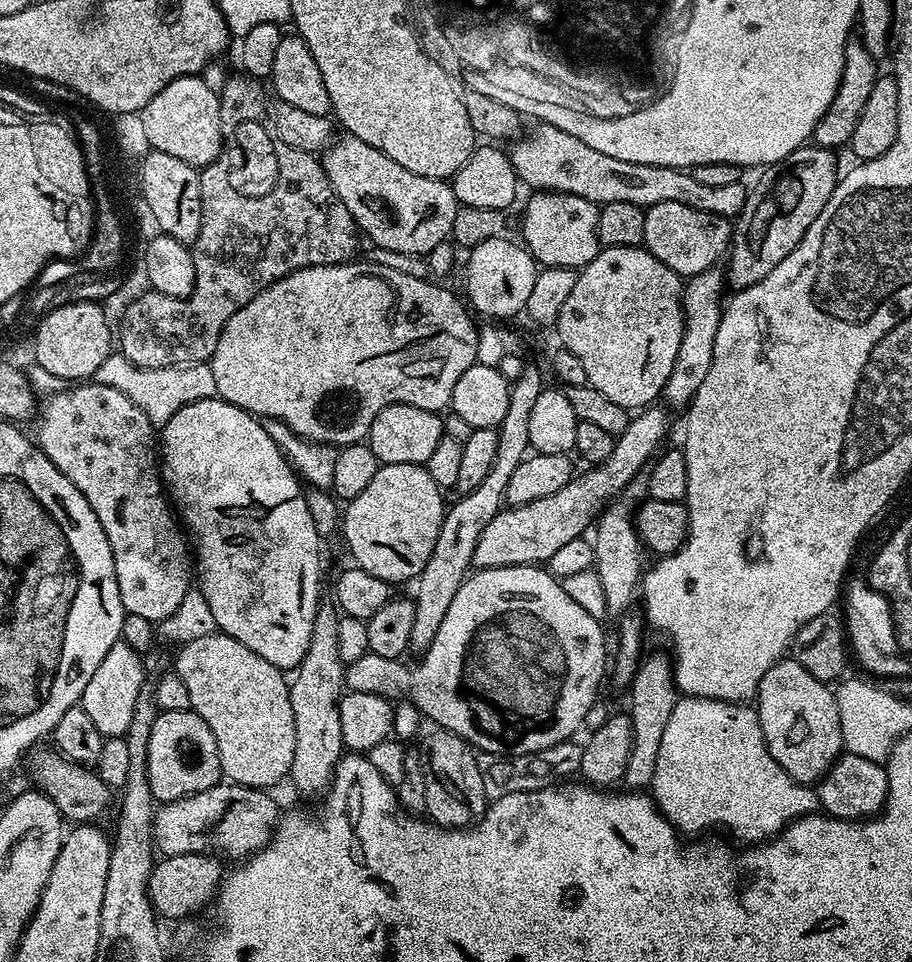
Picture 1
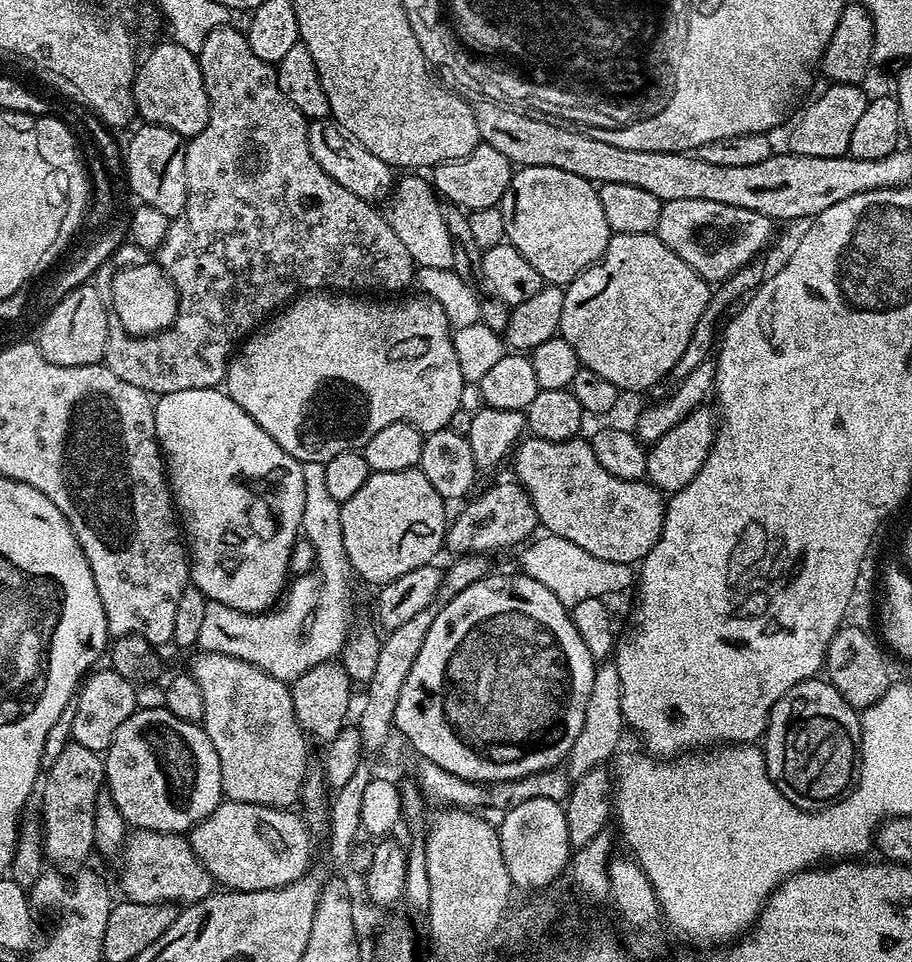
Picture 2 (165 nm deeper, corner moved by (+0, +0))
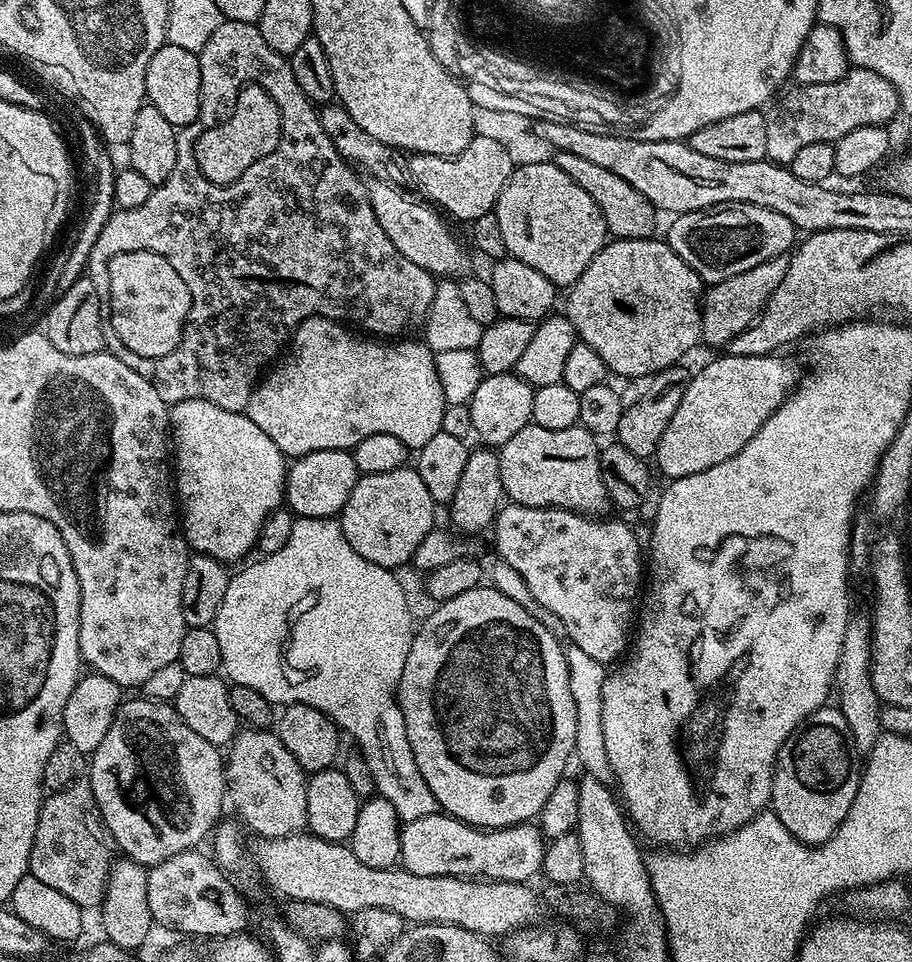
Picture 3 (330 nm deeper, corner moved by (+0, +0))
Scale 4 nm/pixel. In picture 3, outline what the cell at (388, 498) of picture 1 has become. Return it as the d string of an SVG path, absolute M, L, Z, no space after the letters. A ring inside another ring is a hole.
M405 466L386 474L361 475L338 519L346 542L350 542L366 562L400 570L411 561L418 542L432 532L437 523L436 508L437 501L432 499L430 490L426 490L426 482L422 482L415 467Z

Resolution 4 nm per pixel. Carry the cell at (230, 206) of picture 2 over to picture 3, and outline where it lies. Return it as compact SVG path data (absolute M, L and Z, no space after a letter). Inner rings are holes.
M224 20L218 26L218 30L214 30L214 34L210 34L210 42L206 42L206 46L202 46L202 50L197 53L197 56L202 70L200 109L194 124L188 124L185 128L179 129L176 137L178 158L175 160L174 170L170 170L170 178L166 178L166 182L155 185L149 198L146 198L146 202L142 206L113 211L111 218L107 220L105 226L102 226L102 231L98 234L98 239L94 242L93 249L90 250L90 258L85 271L94 285L94 290L98 293L100 306L106 308L110 304L110 280L107 268L109 261L114 256L124 254L124 252L136 251L152 251L164 256L176 268L178 275L181 276L191 294L189 316L185 322L184 332L181 335L181 341L178 342L178 346L174 347L174 350L171 350L170 354L166 354L165 357L139 357L138 354L128 350L122 344L122 340L115 335L114 328L106 324L102 328L105 351L114 354L122 362L126 362L126 366L130 366L130 370L138 370L138 374L142 374L142 378L146 378L146 382L150 382L150 386L154 386L154 390L158 390L158 398L162 398L165 404L169 406L178 402L186 402L187 400L205 400L206 402L214 402L214 406L222 406L222 410L244 412L250 402L250 394L256 389L262 373L281 355L282 349L291 341L296 328L304 320L315 315L327 316L339 322L351 322L353 325L360 324L363 320L368 320L369 330L367 329L367 331L373 337L396 338L401 334L407 333L404 331L411 324L418 322L420 324L427 317L428 311L431 310L434 302L438 280L431 272L422 270L422 266L414 266L414 262L410 262L410 258L404 257L403 254L398 254L398 246L394 246L394 242L390 242L390 238L386 238L386 230L382 230L382 226L378 224L378 218L368 201L368 190L365 181L363 179L360 181L356 177L357 169L347 160L343 160L338 154L338 150L334 150L334 142L330 142L330 138L326 138L326 130L322 130L322 122L320 121L317 105L308 100L306 94L302 94L302 86L298 86L298 78L294 78L294 70L289 57L272 50L266 44L265 39L262 38L262 34L256 24L247 24L237 20ZM248 84L257 84L262 90L266 90L270 98L277 103L281 114L281 139L272 153L258 158L234 183L225 186L216 185L208 181L199 170L193 145L205 129L216 127L227 119L235 108L239 92Z

